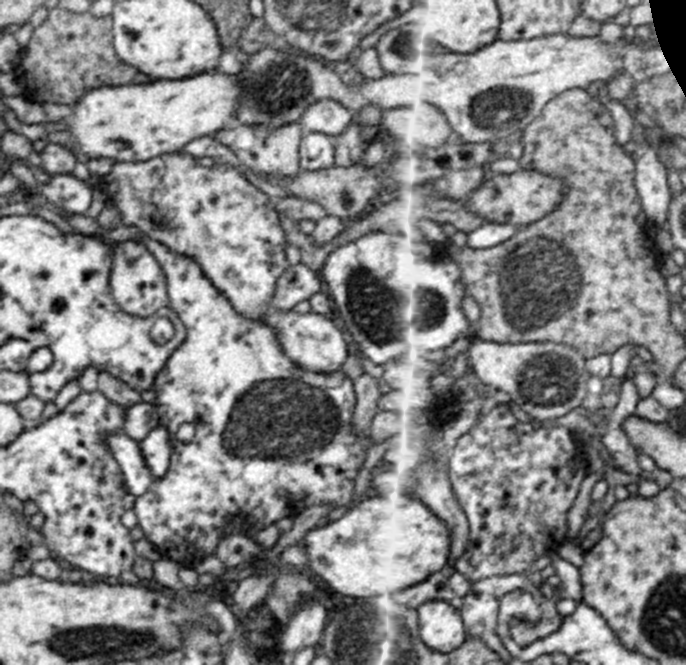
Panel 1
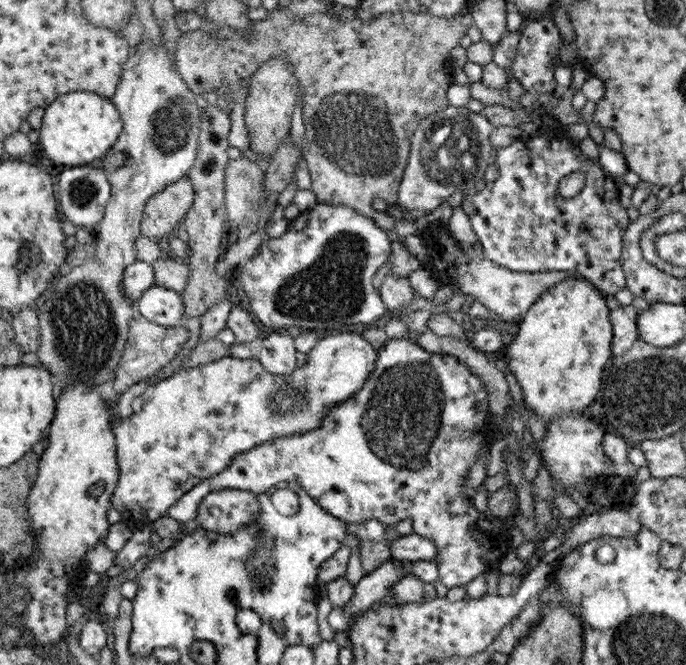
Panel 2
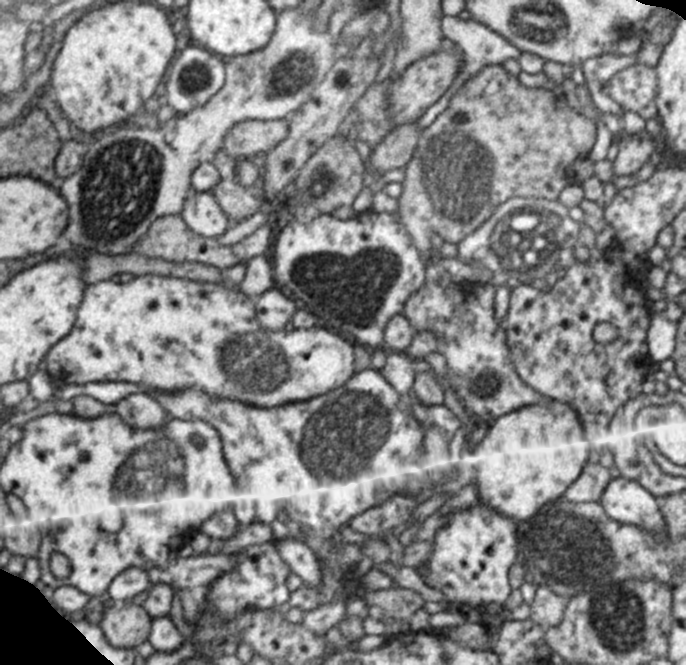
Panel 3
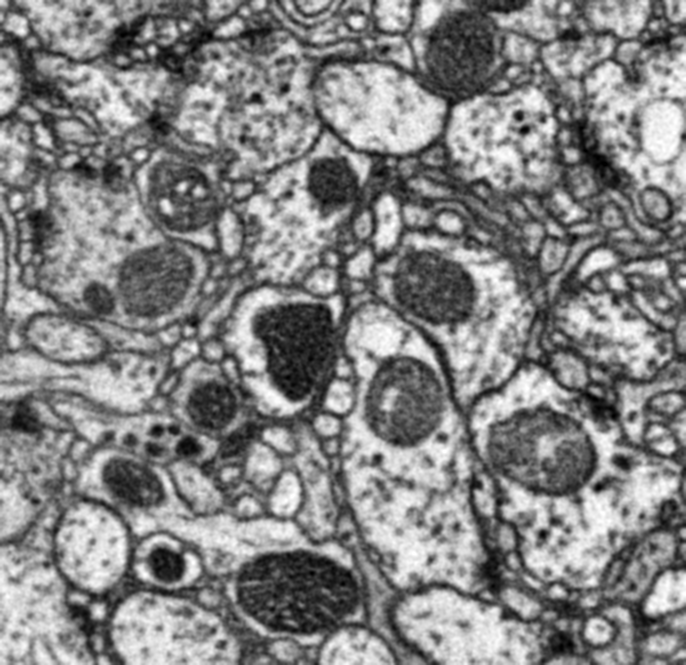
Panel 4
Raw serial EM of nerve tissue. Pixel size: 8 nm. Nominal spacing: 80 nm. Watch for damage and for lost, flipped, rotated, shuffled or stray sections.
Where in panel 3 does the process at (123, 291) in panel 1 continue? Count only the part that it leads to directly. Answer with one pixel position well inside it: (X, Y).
(142, 412)

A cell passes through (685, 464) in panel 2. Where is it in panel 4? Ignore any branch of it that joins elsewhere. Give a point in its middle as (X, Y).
(523, 49)

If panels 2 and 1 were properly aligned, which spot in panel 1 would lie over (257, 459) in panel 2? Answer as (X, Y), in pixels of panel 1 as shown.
(197, 291)

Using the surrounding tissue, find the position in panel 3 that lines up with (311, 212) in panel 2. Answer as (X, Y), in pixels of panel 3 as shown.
(376, 215)

